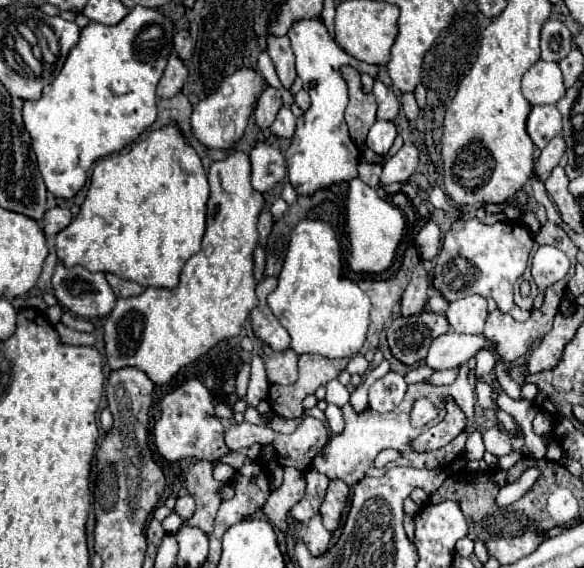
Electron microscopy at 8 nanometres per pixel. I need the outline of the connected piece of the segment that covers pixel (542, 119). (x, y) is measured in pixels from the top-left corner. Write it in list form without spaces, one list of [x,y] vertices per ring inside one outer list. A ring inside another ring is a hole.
[[[554,104],[532,108],[528,116],[528,134],[540,150],[560,132],[562,132],[562,116],[558,114],[558,108]]]

